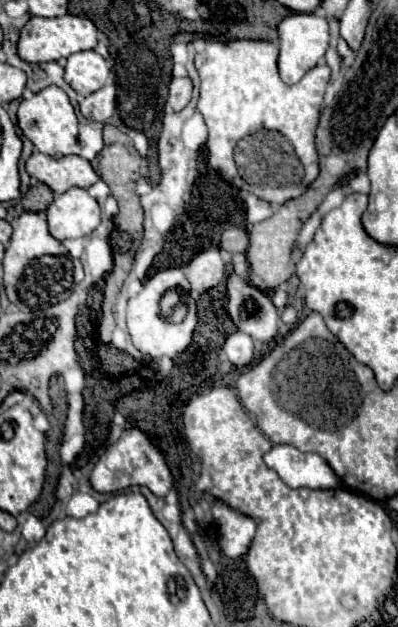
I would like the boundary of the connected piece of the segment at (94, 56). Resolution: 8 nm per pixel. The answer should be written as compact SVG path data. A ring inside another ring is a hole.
M98 32L98 36L94 49L71 54L65 64L65 82L81 96L89 96L105 84L115 84L117 87L112 61L106 61L100 55L109 54L110 42L102 32Z

